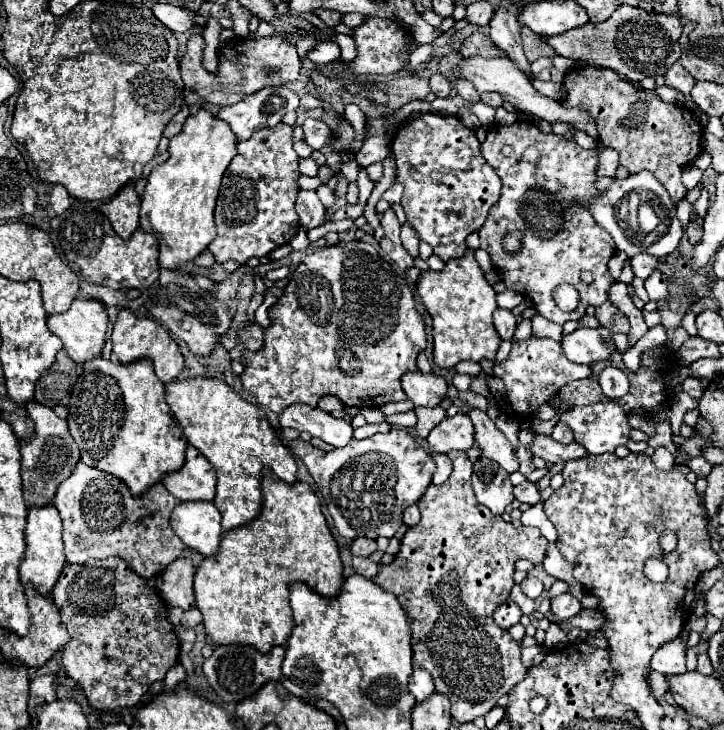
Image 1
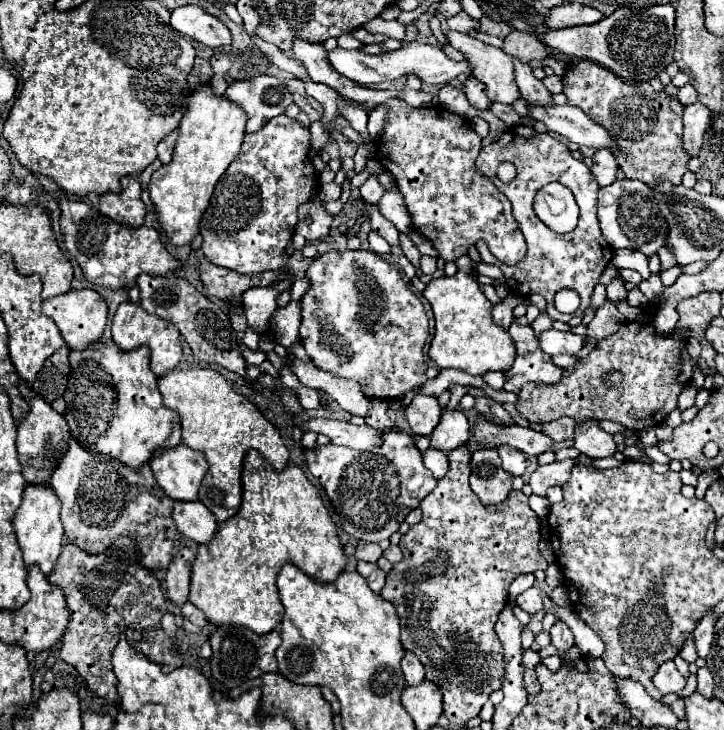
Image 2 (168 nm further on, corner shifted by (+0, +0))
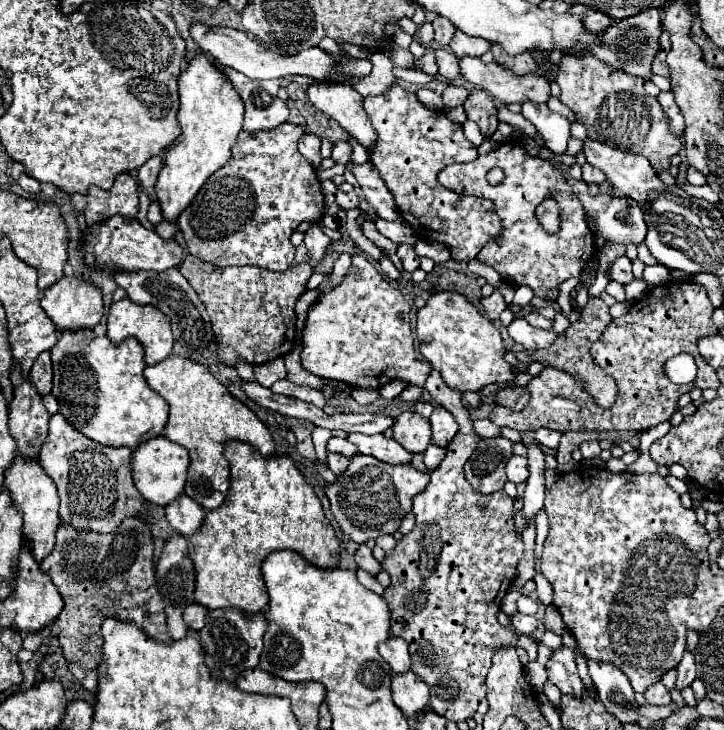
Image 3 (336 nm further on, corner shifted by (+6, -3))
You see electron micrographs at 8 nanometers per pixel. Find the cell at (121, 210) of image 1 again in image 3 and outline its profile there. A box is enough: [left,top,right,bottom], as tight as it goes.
[82,173,138,225]

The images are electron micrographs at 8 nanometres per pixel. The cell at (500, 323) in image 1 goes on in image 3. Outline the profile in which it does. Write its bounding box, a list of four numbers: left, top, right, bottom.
[482,291,508,321]

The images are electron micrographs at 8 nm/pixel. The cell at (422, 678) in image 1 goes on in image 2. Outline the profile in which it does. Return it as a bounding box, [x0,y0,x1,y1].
[402,652,424,686]

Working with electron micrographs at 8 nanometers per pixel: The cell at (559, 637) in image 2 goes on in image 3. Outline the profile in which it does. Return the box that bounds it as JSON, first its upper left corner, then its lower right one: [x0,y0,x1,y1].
[546,647,584,699]

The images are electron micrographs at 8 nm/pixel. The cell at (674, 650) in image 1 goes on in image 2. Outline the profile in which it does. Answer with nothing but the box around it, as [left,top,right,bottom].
[652,660,686,694]

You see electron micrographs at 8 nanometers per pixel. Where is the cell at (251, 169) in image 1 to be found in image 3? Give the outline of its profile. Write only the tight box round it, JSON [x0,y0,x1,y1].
[176,123,326,271]

